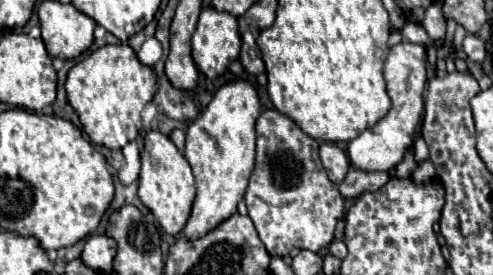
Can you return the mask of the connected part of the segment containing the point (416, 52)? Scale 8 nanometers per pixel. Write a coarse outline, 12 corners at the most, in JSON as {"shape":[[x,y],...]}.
{"shape":[[404,41],[384,61],[388,115],[348,143],[350,163],[388,171],[424,111],[426,49]]}

